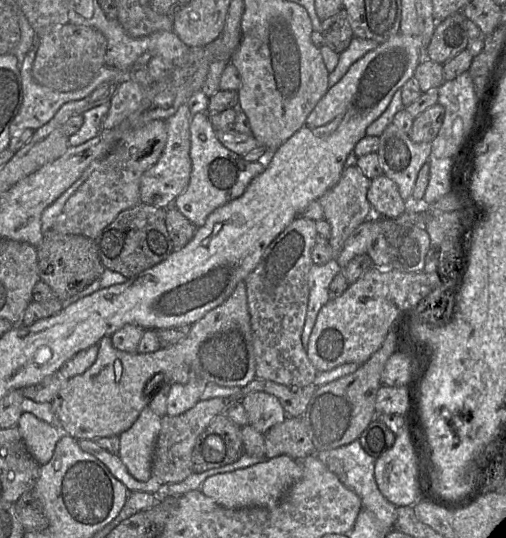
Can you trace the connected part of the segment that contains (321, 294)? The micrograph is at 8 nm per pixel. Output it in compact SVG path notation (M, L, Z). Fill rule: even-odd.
M330 260L325 265L313 264L309 271L309 300L301 341L307 352L309 338L322 307L330 300L329 287L334 277L343 269L337 260Z

